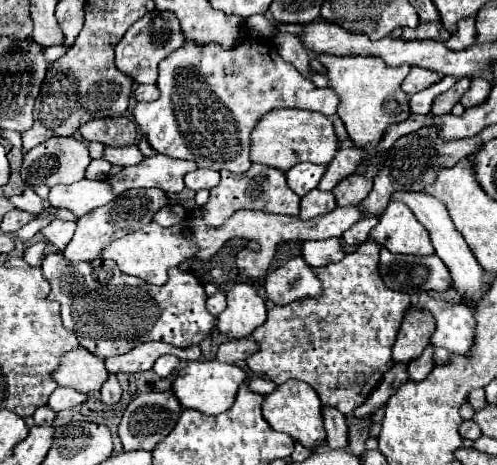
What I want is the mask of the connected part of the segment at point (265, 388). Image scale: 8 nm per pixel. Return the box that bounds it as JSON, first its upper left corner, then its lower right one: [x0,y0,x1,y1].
[248,378,276,394]

